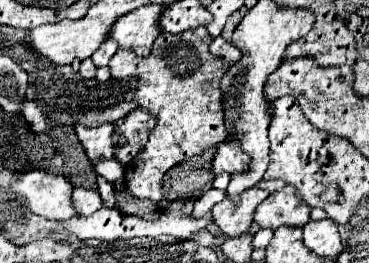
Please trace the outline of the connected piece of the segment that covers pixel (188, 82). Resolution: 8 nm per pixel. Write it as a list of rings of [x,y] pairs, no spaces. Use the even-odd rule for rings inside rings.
[[[195,28],[179,34],[161,34],[147,58],[133,54],[131,50],[119,50],[111,62],[111,76],[117,80],[139,78],[135,86],[135,100],[157,118],[149,142],[137,154],[137,158],[125,168],[127,192],[135,198],[147,198],[153,202],[163,200],[163,176],[179,162],[189,160],[201,150],[225,142],[231,132],[225,128],[223,94],[219,90],[221,78],[229,70],[229,62],[209,52],[211,36],[207,28]]]

